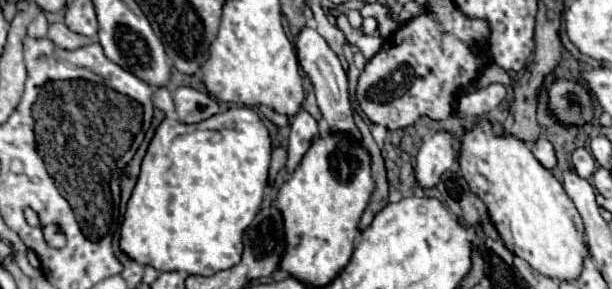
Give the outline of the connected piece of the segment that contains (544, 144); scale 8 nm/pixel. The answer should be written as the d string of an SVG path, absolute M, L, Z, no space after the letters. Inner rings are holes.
M540 137L538 141L534 141L534 143L528 143L528 149L534 153L534 157L546 167L546 169L554 169L556 167L556 153L554 153L554 145L548 141L548 139L544 139L544 137Z

